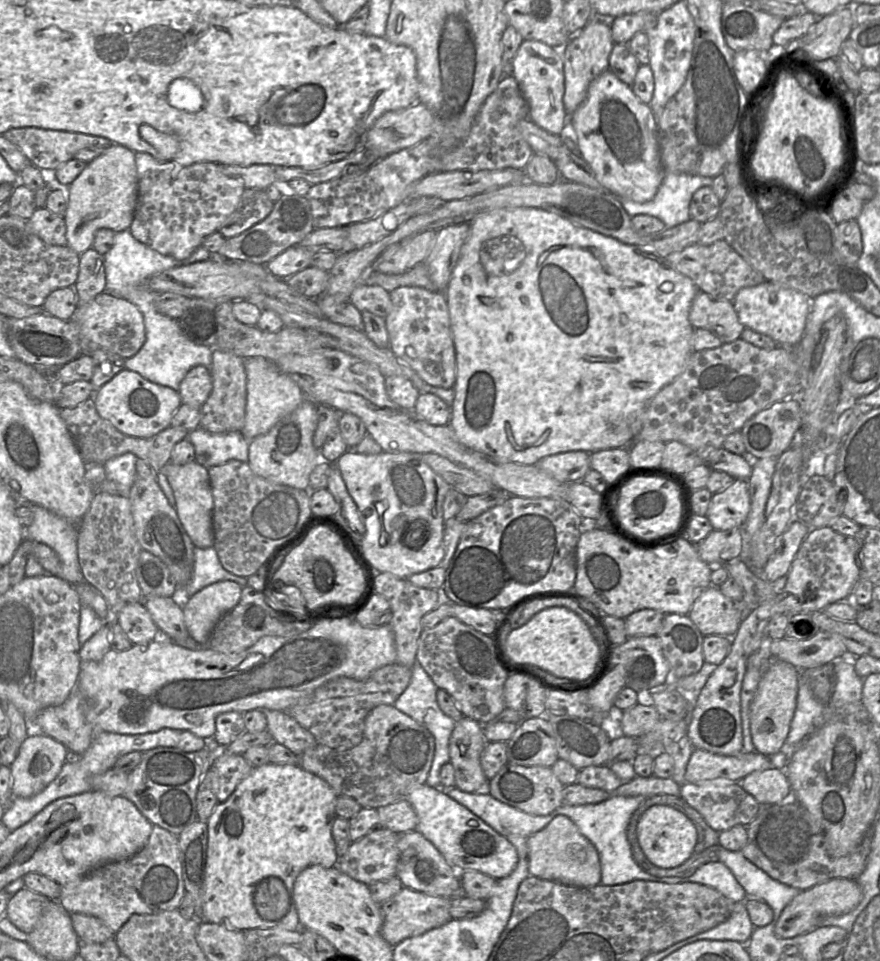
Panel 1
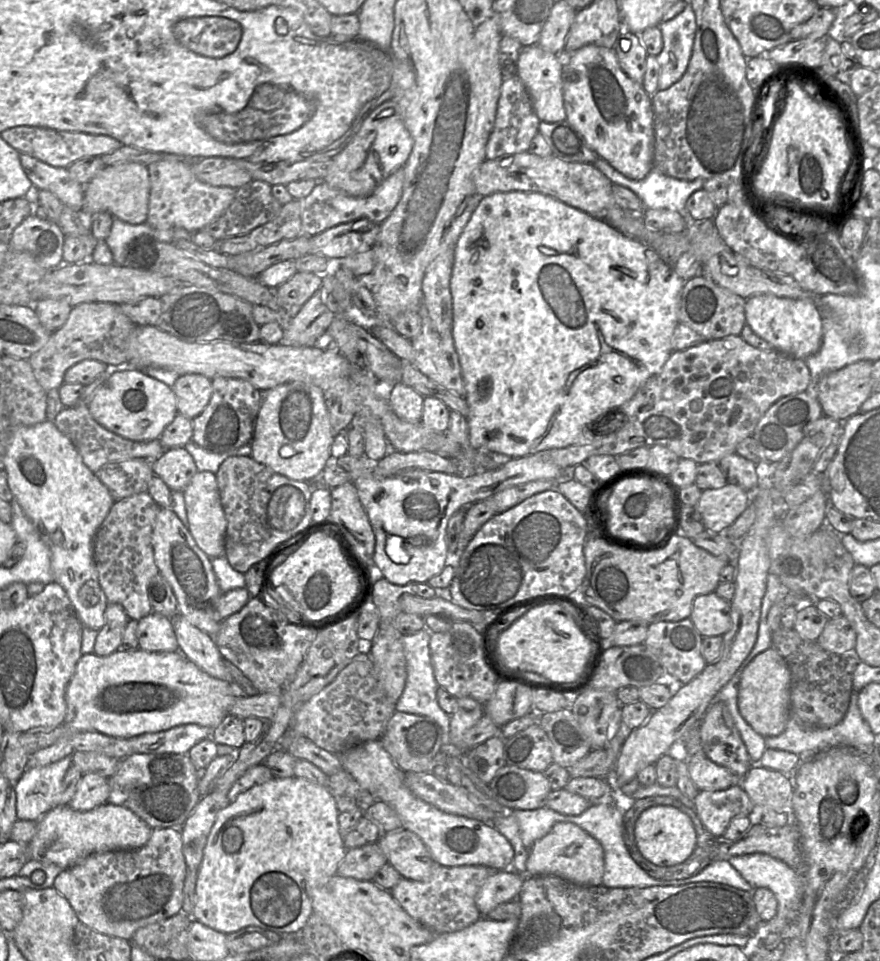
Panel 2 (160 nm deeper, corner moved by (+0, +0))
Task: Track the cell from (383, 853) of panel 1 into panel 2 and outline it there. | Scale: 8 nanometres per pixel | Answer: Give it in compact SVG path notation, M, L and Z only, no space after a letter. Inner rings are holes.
M378 843L347 849L337 875L361 881L372 881L377 872L387 863Z

